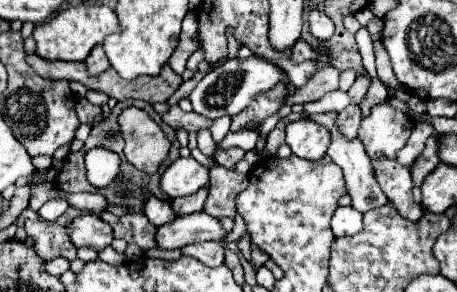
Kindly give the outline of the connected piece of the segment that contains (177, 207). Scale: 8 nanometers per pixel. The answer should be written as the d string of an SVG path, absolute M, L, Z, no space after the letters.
M202 190L202 192L196 192L192 196L186 196L186 198L170 200L170 206L172 206L172 210L174 210L176 216L186 216L186 214L202 212L206 196L208 196L208 190Z

